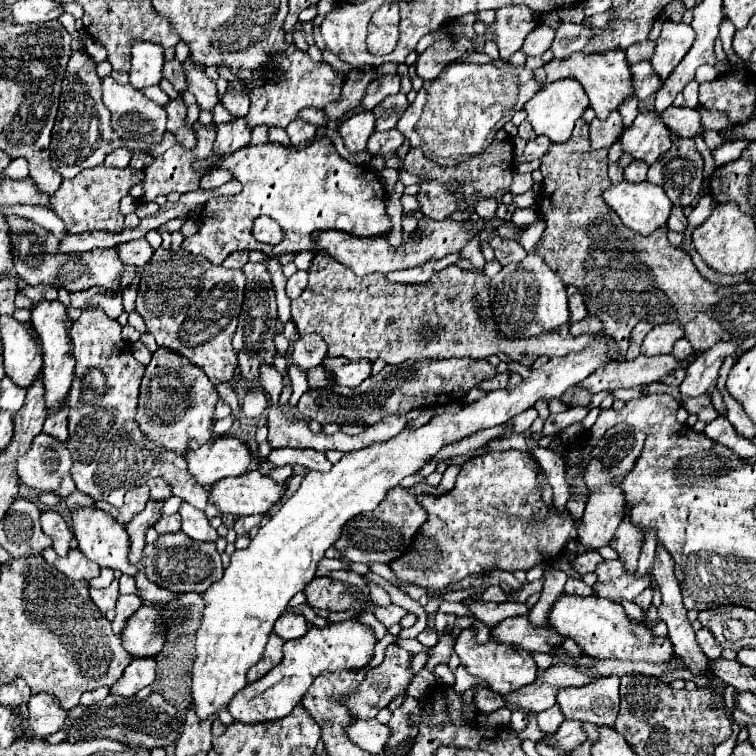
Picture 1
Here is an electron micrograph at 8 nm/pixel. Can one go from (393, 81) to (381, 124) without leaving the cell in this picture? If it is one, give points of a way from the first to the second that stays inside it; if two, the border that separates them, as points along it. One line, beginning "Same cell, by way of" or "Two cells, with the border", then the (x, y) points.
Two cells, with the border (372, 111), (382, 100), (386, 99), (386, 96), (397, 94), (400, 91)

